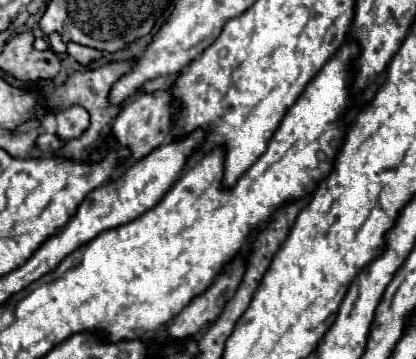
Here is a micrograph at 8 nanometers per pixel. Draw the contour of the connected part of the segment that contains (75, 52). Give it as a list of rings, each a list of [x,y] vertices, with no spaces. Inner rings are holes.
[[[68,42],[68,54],[74,56],[80,64],[90,64],[92,60],[98,60],[102,56],[100,50],[88,48],[88,46],[82,46],[82,44],[76,44],[76,42]]]

